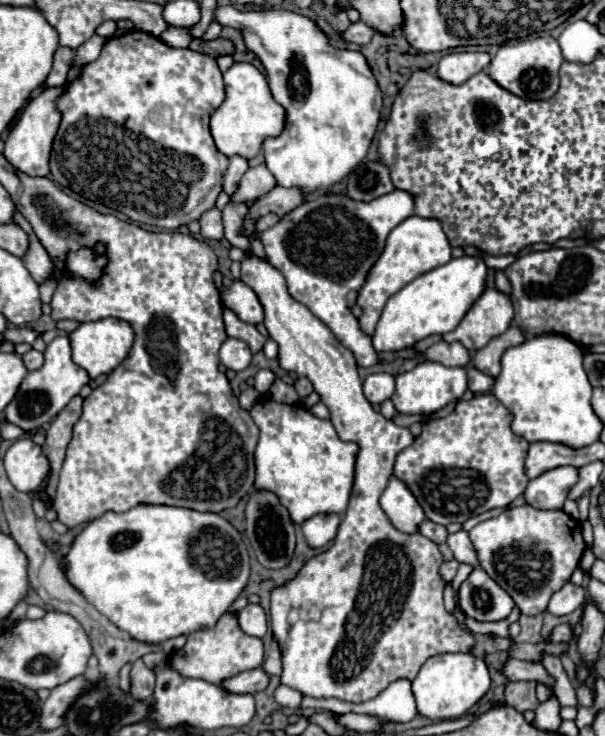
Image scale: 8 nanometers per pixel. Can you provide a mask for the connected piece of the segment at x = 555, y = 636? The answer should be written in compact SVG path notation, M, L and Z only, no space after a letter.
M560 624L552 632L552 642L570 642L574 638L574 628L570 624Z

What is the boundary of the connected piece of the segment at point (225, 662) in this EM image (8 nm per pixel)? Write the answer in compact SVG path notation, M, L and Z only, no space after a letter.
M224 614L214 628L196 630L188 636L184 648L176 650L170 656L170 668L176 670L184 678L202 678L222 688L222 682L230 676L236 676L246 670L260 668L264 662L264 644L260 638L252 638L238 626L236 616Z

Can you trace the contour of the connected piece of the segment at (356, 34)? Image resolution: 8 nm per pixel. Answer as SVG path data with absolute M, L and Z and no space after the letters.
M360 20L360 22L354 22L354 24L344 32L344 38L350 40L350 42L354 42L354 44L368 44L374 34L376 34L376 30Z

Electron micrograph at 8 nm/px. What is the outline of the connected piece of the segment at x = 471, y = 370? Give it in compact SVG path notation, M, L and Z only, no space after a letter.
M468 366L466 372L468 372L468 388L474 394L484 394L484 392L490 392L492 390L492 386L494 386L494 378L492 376L480 372L474 366Z

